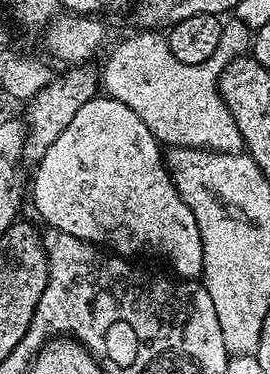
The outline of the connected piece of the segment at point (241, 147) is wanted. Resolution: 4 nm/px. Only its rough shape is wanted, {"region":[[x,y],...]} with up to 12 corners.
{"region":[[138,29],[99,82],[169,148],[240,154],[225,48],[183,64]]}

